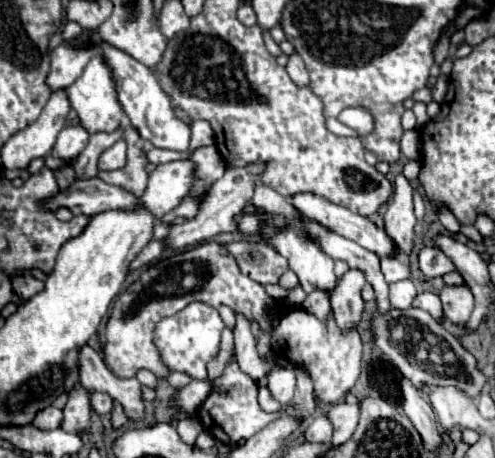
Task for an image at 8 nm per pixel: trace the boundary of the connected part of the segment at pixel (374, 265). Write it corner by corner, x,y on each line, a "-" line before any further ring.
308,222
306,228
312,238
320,240
322,250
330,258
344,260
344,262
348,262
350,268
358,268
364,274
366,282
372,284
374,296
376,296
376,310
374,310
376,316
394,310
390,304
390,298
388,298
388,284
380,270
380,258
374,252
362,248
360,244
356,244
352,240
346,240
346,238
330,232
328,228
320,226
318,222

